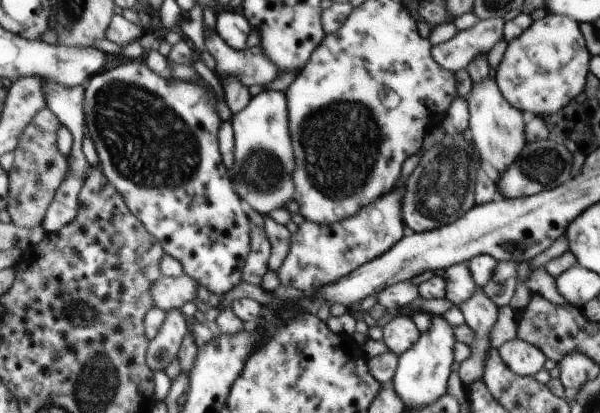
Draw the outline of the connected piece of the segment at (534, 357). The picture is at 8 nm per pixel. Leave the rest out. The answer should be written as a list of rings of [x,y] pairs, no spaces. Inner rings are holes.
[[[518,338],[503,343],[498,353],[507,368],[517,376],[534,376],[548,359],[535,345]]]

